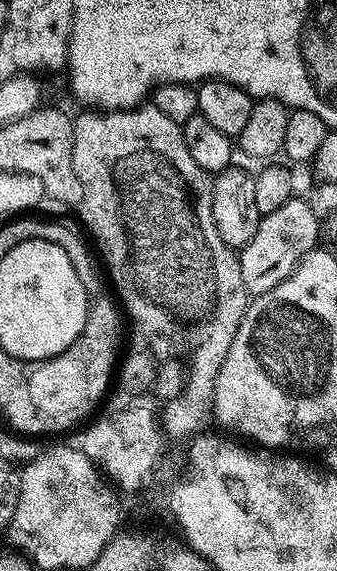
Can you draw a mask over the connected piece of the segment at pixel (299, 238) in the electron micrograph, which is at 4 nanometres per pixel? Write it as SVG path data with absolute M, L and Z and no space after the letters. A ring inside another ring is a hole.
M293 197L281 205L281 209L273 209L273 213L262 216L257 225L257 233L253 233L253 241L249 241L238 252L241 265L241 281L245 281L248 296L269 293L281 281L288 279L310 251L316 250L319 239L319 219L315 211L300 197Z

